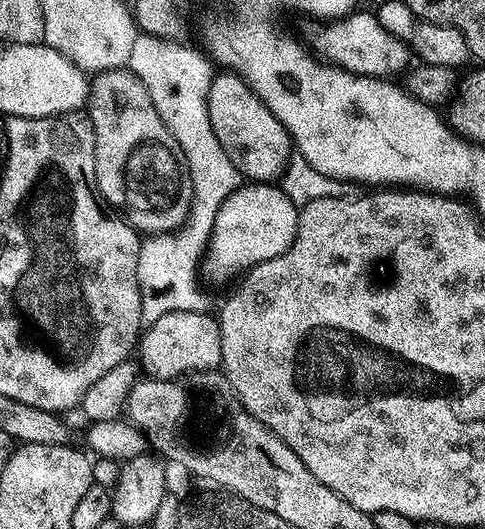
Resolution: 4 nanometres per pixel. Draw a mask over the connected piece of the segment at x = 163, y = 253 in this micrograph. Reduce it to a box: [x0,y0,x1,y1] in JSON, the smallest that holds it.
[129,31,245,326]

